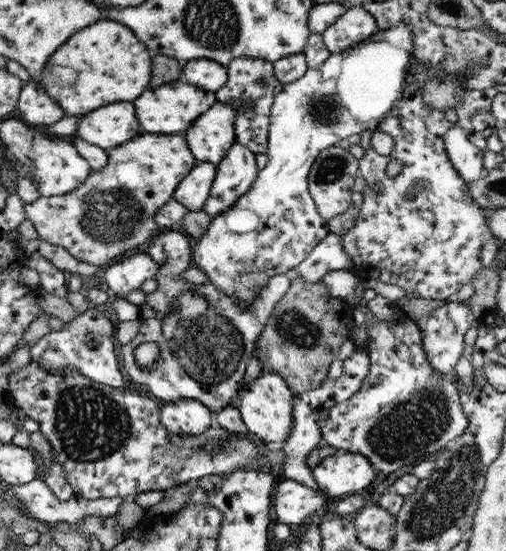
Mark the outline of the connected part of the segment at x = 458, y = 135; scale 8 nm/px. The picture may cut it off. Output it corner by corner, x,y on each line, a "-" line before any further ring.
458,122
453,124
448,131
447,136
444,138
444,146
447,148
449,159
467,183
471,181
475,182
477,179
483,177
483,173
486,171
484,167
485,150
481,151
481,149
472,142
468,133
465,132
465,129
461,127

